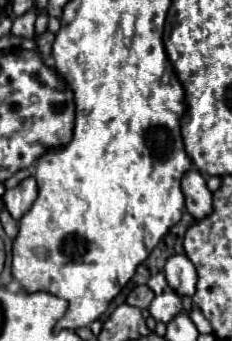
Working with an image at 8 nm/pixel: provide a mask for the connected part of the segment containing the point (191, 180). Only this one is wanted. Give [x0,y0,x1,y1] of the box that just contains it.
[181,168,213,220]

